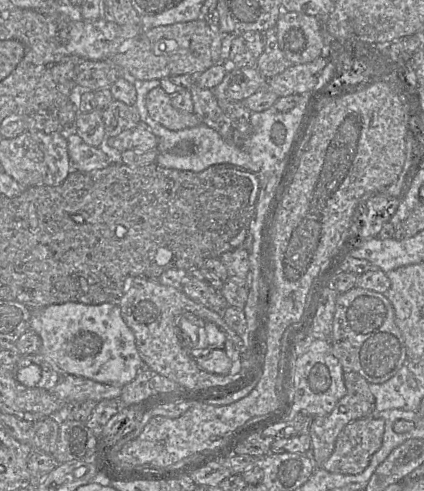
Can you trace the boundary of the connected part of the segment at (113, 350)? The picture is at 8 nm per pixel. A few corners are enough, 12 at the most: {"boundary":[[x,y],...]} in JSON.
{"boundary":[[118,304],[31,310],[41,355],[124,386],[142,369]]}

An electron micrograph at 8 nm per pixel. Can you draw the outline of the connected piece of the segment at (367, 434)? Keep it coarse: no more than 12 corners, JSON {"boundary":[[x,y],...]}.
{"boundary":[[365,417],[337,436],[323,463],[360,474],[381,447],[385,421]]}

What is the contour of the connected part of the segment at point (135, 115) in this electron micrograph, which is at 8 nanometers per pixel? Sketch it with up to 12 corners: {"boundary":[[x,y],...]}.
{"boundary":[[114,100],[102,112],[106,139],[136,128],[135,105]]}

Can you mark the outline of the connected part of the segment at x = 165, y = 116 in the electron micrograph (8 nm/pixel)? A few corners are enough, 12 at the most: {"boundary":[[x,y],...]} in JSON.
{"boundary":[[161,86],[146,97],[150,117],[170,130],[201,124],[172,105]]}

